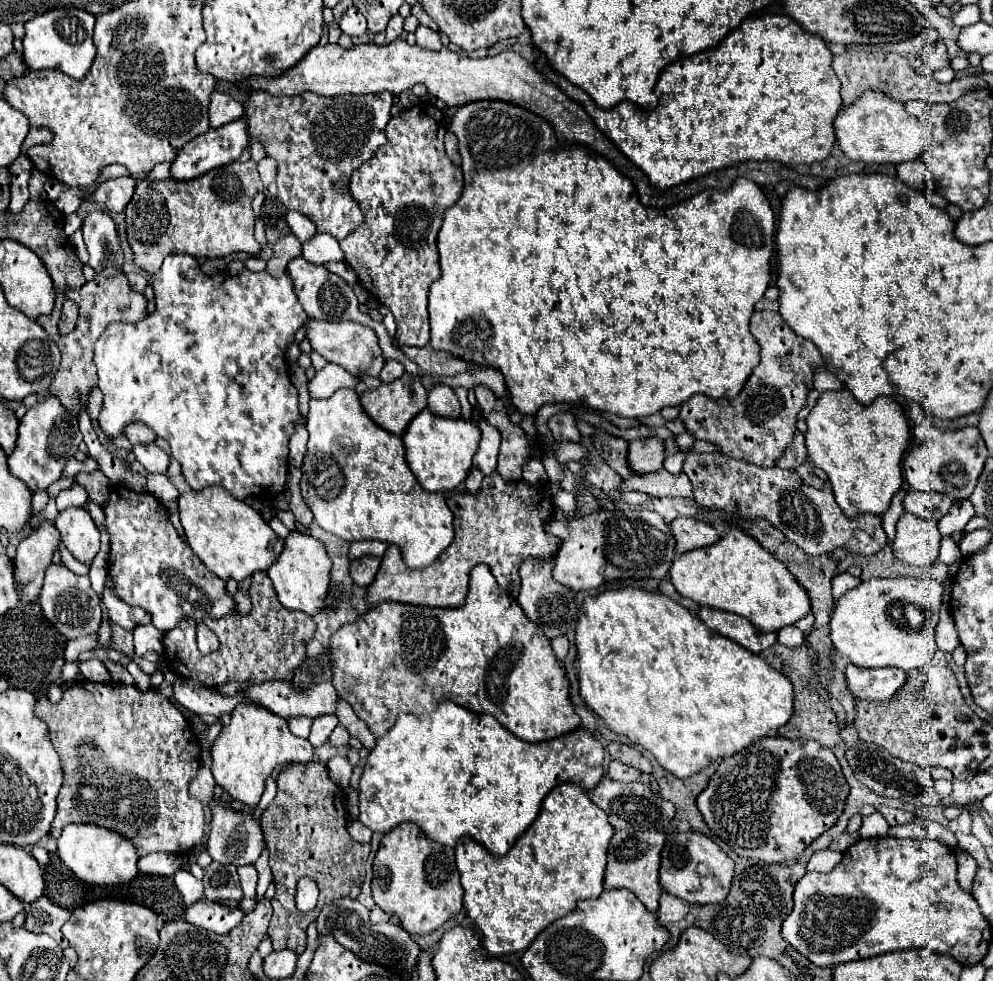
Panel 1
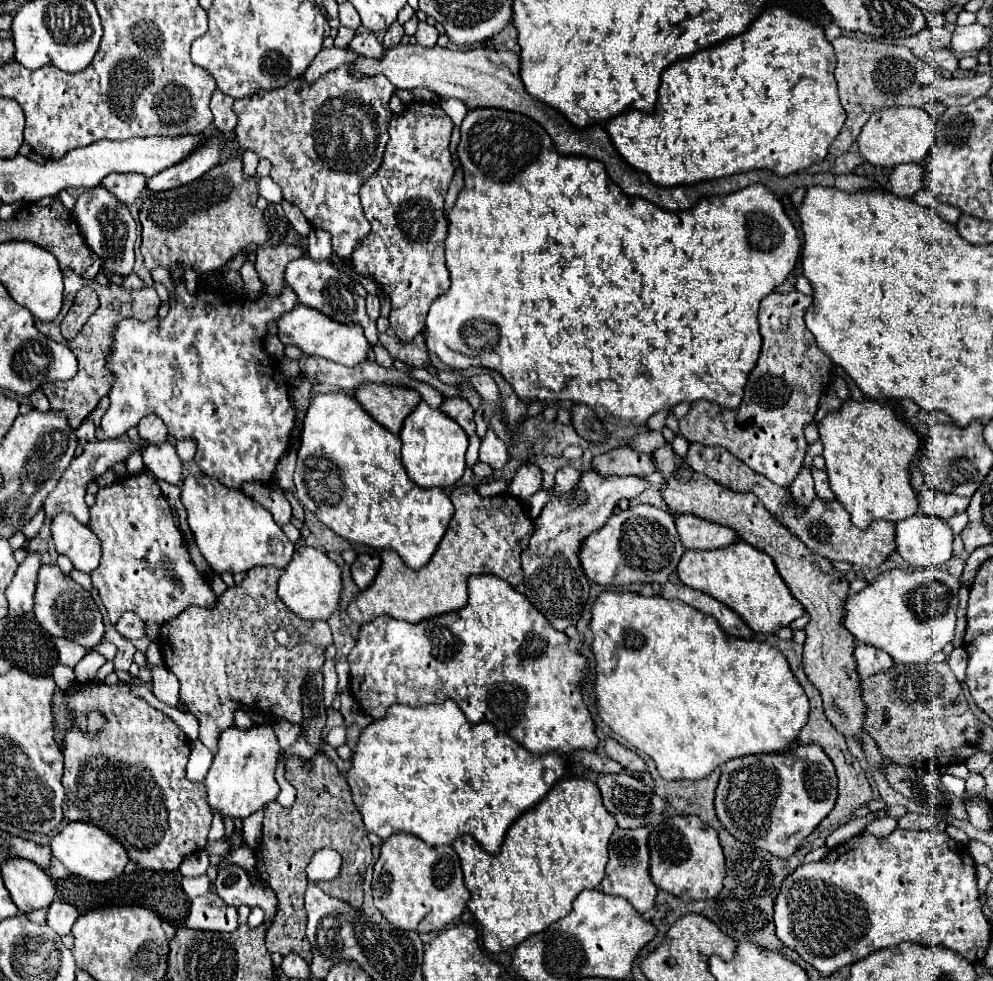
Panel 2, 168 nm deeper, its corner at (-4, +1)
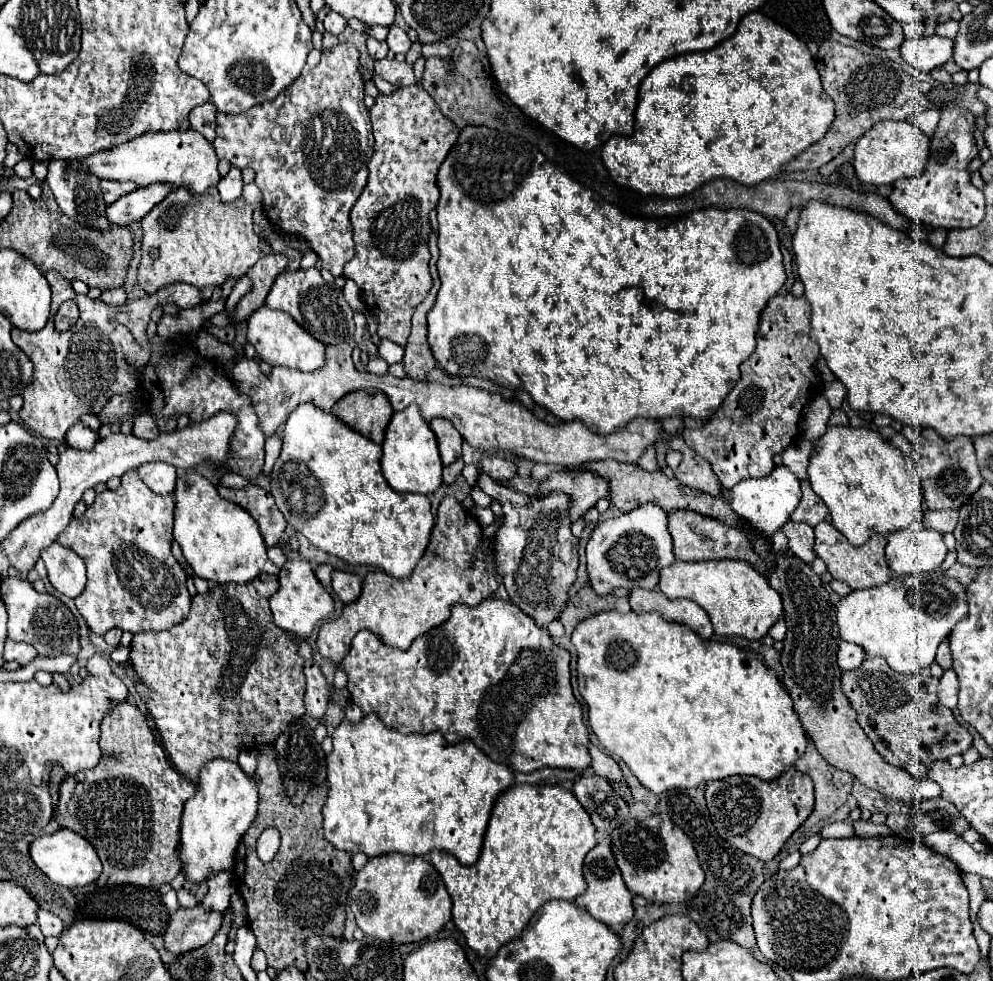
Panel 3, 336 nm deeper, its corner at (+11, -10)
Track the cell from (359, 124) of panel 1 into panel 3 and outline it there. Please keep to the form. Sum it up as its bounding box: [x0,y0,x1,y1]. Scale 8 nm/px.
[213,42,373,276]

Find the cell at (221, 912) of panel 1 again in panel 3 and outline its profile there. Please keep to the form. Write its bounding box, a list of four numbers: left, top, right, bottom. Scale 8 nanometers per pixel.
[165,906,221,956]

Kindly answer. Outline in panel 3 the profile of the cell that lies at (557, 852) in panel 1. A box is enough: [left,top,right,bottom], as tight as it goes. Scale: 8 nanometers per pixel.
[429,784,595,958]

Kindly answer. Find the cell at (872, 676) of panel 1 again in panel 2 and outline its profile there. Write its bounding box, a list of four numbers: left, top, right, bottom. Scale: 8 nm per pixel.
[854,645,894,679]

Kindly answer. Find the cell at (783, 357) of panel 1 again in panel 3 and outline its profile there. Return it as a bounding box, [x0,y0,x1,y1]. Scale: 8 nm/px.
[683,292,821,490]

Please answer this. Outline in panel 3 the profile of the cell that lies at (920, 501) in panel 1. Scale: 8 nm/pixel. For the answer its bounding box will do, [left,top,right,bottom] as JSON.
[925,510,957,534]

